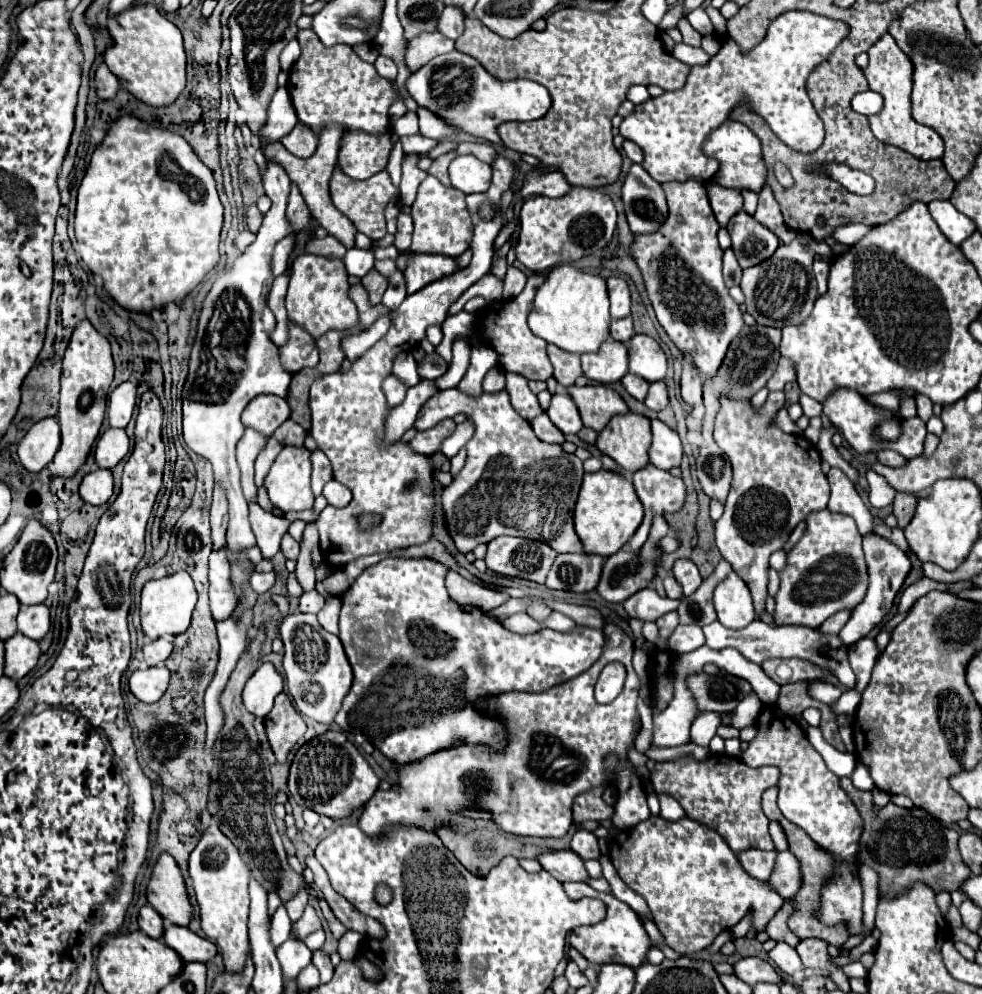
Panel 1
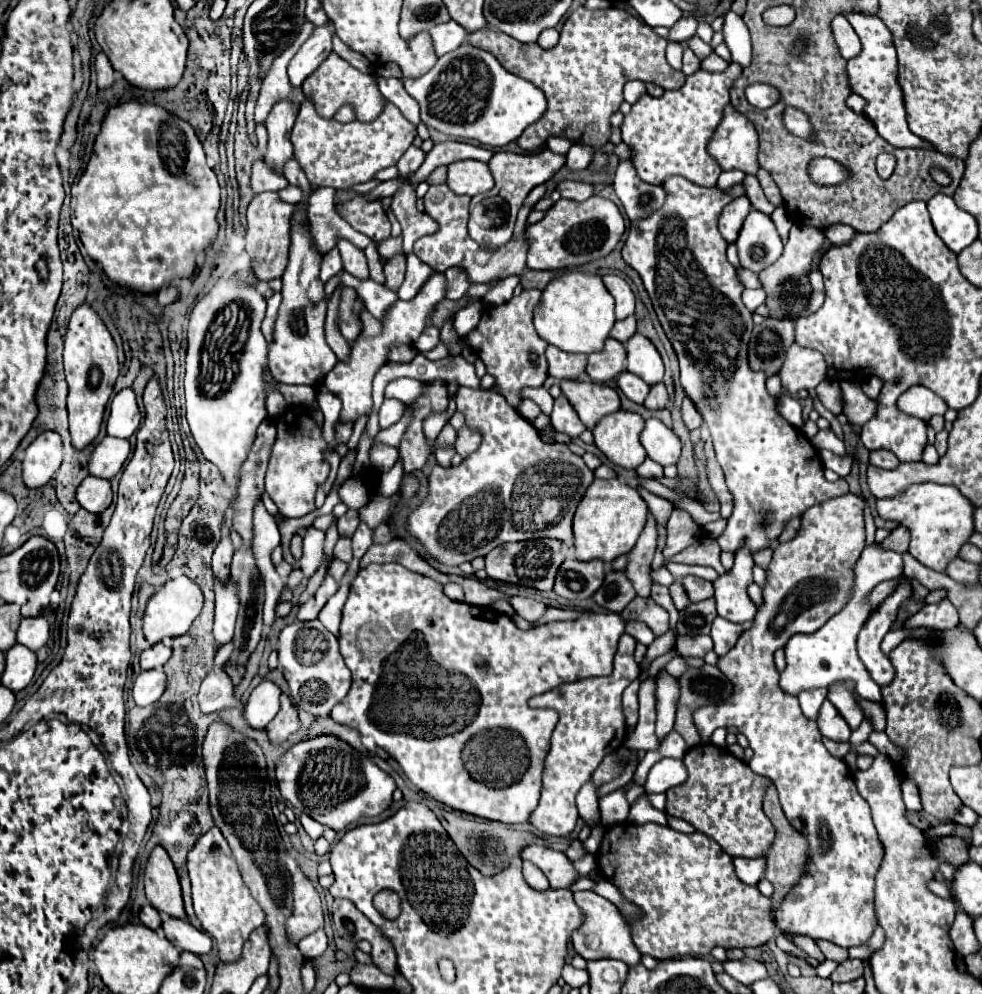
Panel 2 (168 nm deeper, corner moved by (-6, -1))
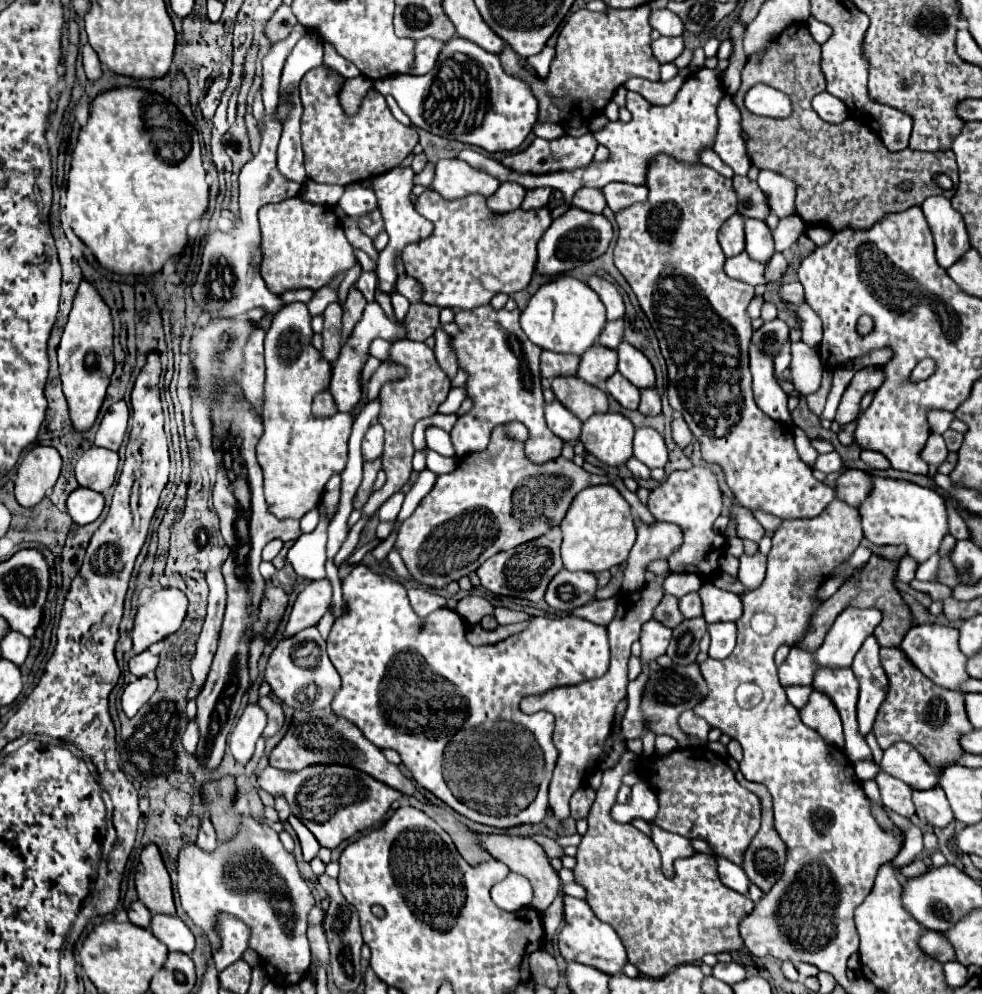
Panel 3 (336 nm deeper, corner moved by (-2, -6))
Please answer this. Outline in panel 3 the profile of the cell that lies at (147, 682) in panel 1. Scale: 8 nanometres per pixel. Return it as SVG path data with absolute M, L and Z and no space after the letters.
M142 676L134 682L130 682L122 692L122 710L128 718L132 718L156 692L156 678Z

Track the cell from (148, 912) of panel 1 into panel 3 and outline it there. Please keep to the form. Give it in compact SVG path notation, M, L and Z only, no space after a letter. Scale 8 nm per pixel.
M136 900L136 902L130 904L130 908L128 908L128 920L130 920L132 924L142 926L142 928L148 928L150 918L152 918L150 910L148 910L140 900Z

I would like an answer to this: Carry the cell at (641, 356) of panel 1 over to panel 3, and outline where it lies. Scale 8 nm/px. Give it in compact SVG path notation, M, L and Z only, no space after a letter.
M622 342L618 348L618 372L630 380L636 388L650 388L654 386L654 368L650 360L630 346L628 342Z

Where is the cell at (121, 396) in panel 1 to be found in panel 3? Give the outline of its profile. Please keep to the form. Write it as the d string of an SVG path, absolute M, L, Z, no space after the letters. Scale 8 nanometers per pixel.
M124 400L114 402L98 426L94 444L100 448L118 450L124 440L126 426L128 426L128 406Z

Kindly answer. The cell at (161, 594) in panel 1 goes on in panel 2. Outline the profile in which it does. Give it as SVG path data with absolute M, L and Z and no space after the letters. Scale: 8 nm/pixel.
M186 575L166 581L148 601L146 613L144 613L144 635L150 645L162 641L164 637L180 637L184 635L194 619L200 615L204 605L204 595L198 587L198 583L190 581Z

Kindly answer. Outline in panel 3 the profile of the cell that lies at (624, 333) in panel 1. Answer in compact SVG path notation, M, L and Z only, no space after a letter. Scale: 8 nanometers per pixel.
M614 320L614 322L608 322L602 332L600 332L600 338L598 342L606 348L618 348L618 344L622 342L622 334L624 334L624 322L622 320Z

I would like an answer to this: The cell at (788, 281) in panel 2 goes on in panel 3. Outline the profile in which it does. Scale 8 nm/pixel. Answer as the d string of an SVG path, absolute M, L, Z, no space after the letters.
M776 252L768 262L766 262L766 278L772 282L772 284L778 284L780 282L780 278L782 278L782 274L788 270L788 262L786 262L786 258L780 254L780 252Z

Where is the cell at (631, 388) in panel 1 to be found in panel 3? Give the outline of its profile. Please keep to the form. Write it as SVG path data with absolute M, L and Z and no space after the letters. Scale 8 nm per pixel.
M620 372L612 374L606 382L608 392L620 402L622 408L626 410L636 410L638 408L638 400L640 400L640 390L634 388Z

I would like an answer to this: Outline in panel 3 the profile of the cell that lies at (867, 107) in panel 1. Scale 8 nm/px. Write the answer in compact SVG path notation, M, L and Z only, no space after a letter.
M828 92L816 94L816 96L812 98L812 108L814 108L814 112L816 112L822 120L826 120L826 122L830 122L830 124L838 124L838 122L842 122L842 120L848 118L848 108L846 108L846 104L844 104L842 100L838 100L836 96L828 94Z

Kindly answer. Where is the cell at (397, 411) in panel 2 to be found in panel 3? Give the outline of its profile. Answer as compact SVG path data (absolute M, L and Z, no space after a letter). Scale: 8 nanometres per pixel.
M372 424L362 440L362 458L364 462L372 462L382 456L382 446L384 446L384 428L382 424Z

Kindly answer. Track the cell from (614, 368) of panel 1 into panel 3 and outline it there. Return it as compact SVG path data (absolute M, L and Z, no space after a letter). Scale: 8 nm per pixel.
M594 344L580 358L578 378L582 378L584 382L588 382L592 386L604 388L606 380L614 372L616 372L616 350Z

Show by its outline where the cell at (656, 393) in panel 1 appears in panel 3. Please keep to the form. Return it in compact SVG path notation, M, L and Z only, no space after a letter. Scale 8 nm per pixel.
M654 388L640 390L638 412L646 414L646 416L658 416L662 412L662 408L660 408L660 396L658 396L658 392Z

